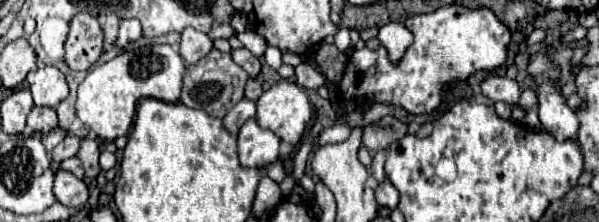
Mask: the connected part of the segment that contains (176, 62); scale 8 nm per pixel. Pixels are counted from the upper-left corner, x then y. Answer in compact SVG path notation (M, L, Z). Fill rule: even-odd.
M144 46L128 50L114 60L96 66L78 86L76 114L96 132L100 140L114 142L118 136L126 136L132 128L136 104L140 98L158 98L164 102L178 102L182 92L182 76L186 72L184 60L174 46Z

